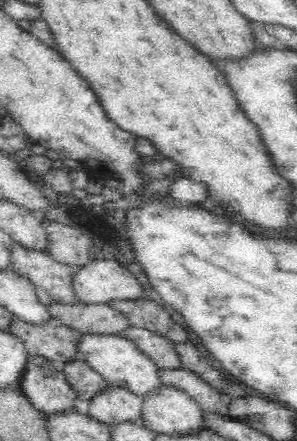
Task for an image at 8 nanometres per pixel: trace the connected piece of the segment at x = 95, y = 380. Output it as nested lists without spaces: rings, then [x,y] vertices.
[[[76,358],[60,366],[67,383],[78,399],[90,399],[107,386],[106,380],[85,361]]]

